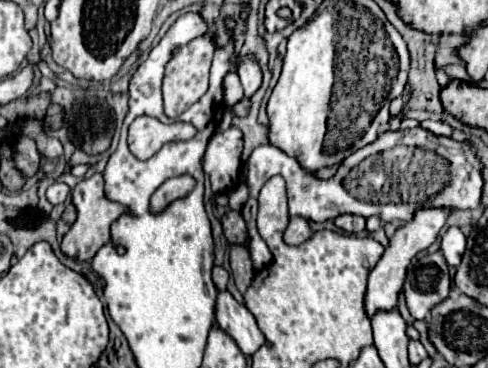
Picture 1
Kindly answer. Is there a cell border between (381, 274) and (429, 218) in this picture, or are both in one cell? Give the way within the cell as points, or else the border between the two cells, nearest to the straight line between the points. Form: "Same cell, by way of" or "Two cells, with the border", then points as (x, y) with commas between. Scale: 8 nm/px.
Same cell, by way of (401, 250)

